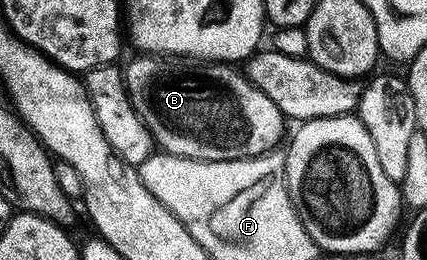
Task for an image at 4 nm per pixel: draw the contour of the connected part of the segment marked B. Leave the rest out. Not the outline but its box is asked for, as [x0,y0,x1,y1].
[124,54,287,164]

